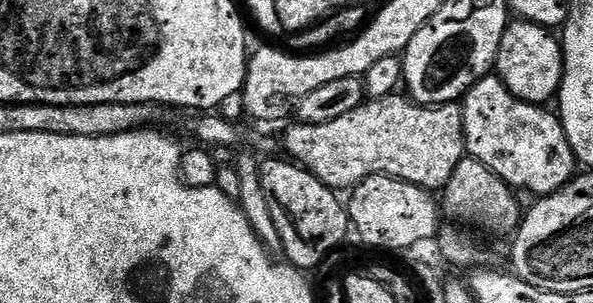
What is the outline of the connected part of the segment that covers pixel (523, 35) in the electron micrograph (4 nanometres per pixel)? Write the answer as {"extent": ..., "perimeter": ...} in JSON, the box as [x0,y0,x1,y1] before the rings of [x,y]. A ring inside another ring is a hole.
{"extent":[495,20,565,107],"perimeter":[[[514,20],[505,26],[505,34],[499,43],[497,52],[497,64],[495,66],[496,76],[500,77],[502,83],[509,88],[511,95],[515,95],[521,101],[542,107],[548,106],[549,100],[556,98],[561,93],[561,80],[565,74],[565,55],[560,40],[553,38],[550,30],[544,29],[542,25],[536,25],[530,21]]]}

